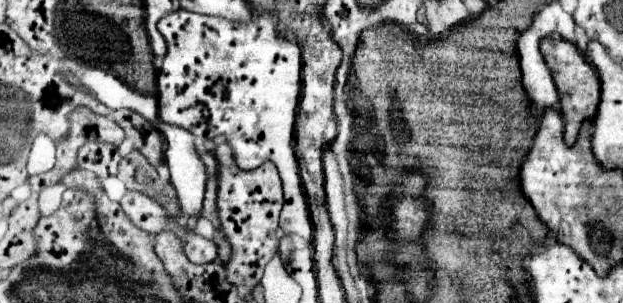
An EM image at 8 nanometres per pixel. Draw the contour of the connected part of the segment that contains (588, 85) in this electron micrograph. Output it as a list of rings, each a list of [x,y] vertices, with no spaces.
[[[545,38],[541,42],[541,54],[543,54],[543,60],[545,60],[547,68],[551,70],[553,82],[555,82],[557,92],[559,92],[561,114],[563,114],[563,120],[565,120],[565,144],[573,146],[583,120],[593,118],[595,112],[597,112],[599,98],[601,98],[599,76],[593,70],[593,66],[583,58],[583,54],[575,48],[575,44],[567,42],[567,40]]]

